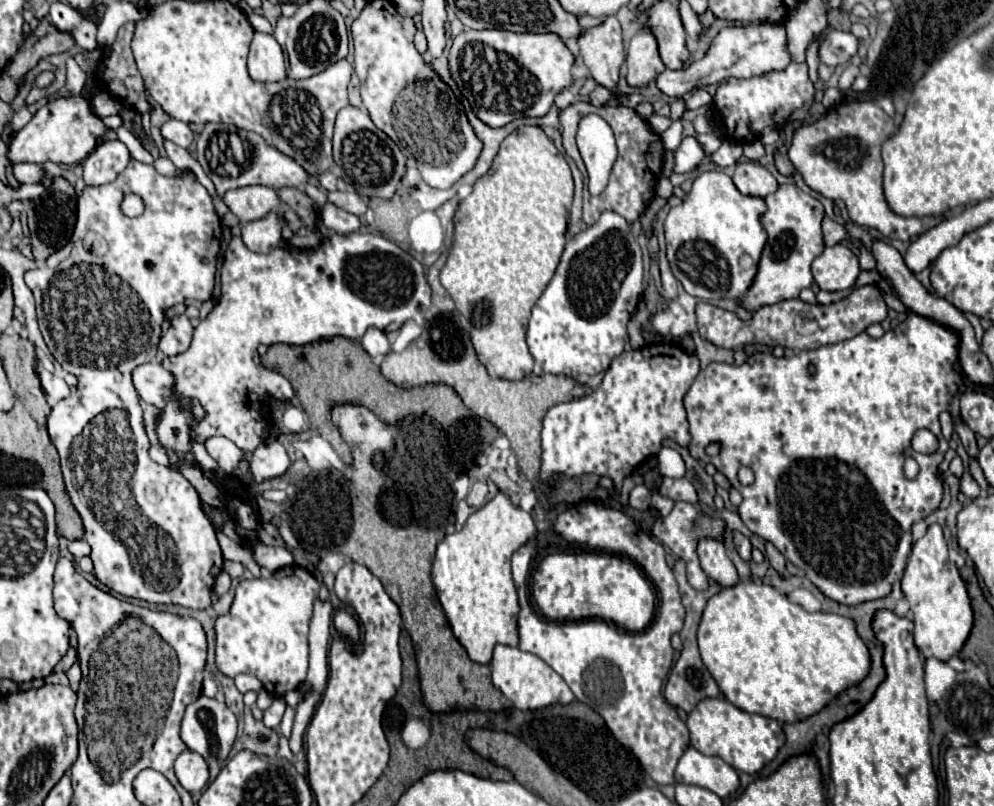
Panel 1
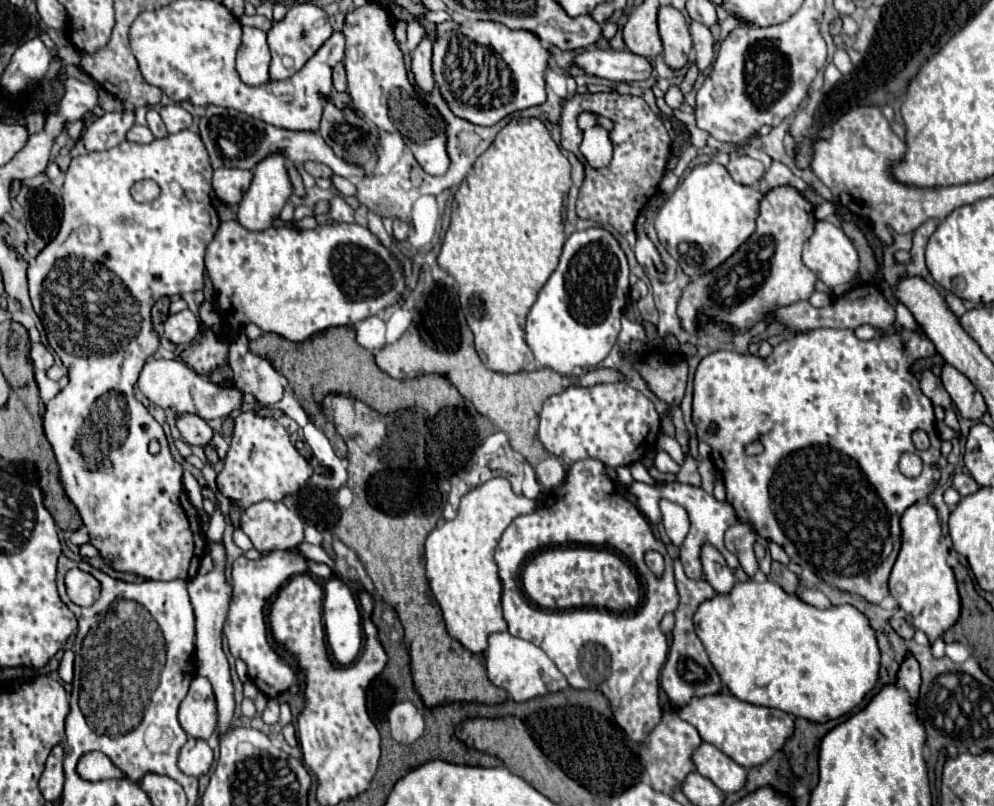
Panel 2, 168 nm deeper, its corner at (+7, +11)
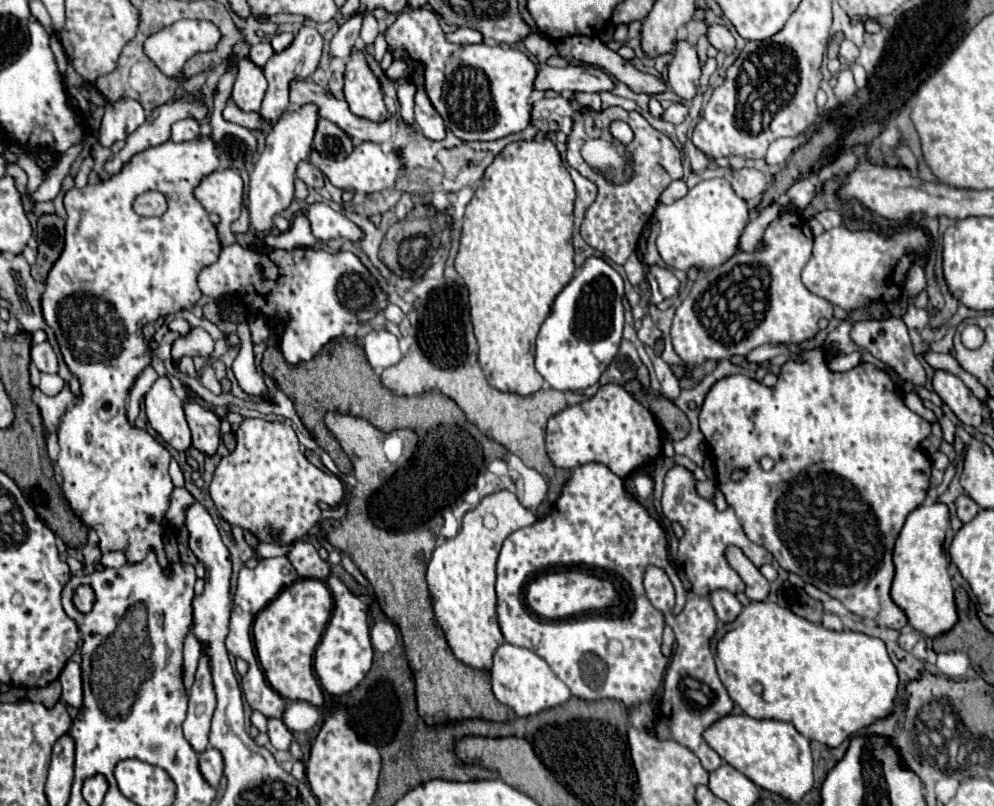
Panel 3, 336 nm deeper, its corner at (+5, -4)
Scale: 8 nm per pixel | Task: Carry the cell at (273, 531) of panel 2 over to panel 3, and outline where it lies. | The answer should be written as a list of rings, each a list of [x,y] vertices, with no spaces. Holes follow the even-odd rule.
[[[295,540],[289,544],[289,552],[285,554],[293,564],[299,578],[329,578],[329,562],[323,562],[315,550],[315,546],[307,540]]]

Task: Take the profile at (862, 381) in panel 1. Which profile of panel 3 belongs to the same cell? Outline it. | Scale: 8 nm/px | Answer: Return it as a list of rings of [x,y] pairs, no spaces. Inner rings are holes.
[[[823,348],[803,350],[801,356],[805,358],[805,362],[797,362],[797,360],[789,358],[781,366],[779,382],[773,388],[769,388],[769,386],[749,378],[749,376],[731,374],[731,376],[725,376],[725,378],[717,380],[711,386],[711,390],[707,392],[705,402],[701,406],[701,412],[699,412],[699,428],[701,428],[705,440],[709,442],[711,450],[713,450],[719,490],[723,492],[727,504],[735,510],[735,514],[741,520],[741,526],[743,526],[745,534],[749,536],[749,540],[767,548],[773,554],[773,558],[779,562],[781,568],[801,576],[803,582],[813,584],[815,588],[823,590],[825,594],[829,594],[833,598],[839,598],[845,604],[845,608],[849,612],[853,612],[855,616],[869,618],[869,620],[873,620],[877,624],[883,624],[887,628],[901,630],[907,624],[907,618],[905,618],[903,610],[889,596],[889,584],[891,584],[893,574],[895,574],[893,546],[895,546],[895,540],[897,540],[897,536],[899,536],[899,532],[905,524],[905,518],[909,516],[909,512],[913,512],[917,506],[921,506],[925,502],[927,490],[931,486],[931,460],[921,450],[921,442],[931,434],[931,424],[905,406],[901,392],[897,390],[897,386],[893,384],[891,376],[885,370],[881,370],[873,364],[859,364],[859,366],[851,368],[849,372],[833,372],[829,368],[829,352],[823,350]],[[763,456],[773,458],[775,468],[771,472],[765,472],[759,466],[759,460]],[[739,468],[745,470],[745,476],[735,482],[735,480],[731,480],[731,474]]]

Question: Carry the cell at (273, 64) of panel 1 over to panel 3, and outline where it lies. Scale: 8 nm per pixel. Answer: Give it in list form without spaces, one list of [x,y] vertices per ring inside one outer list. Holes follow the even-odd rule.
[[[247,56],[237,62],[237,78],[233,84],[231,98],[245,112],[259,112],[267,90],[267,78],[259,66],[255,66]]]

